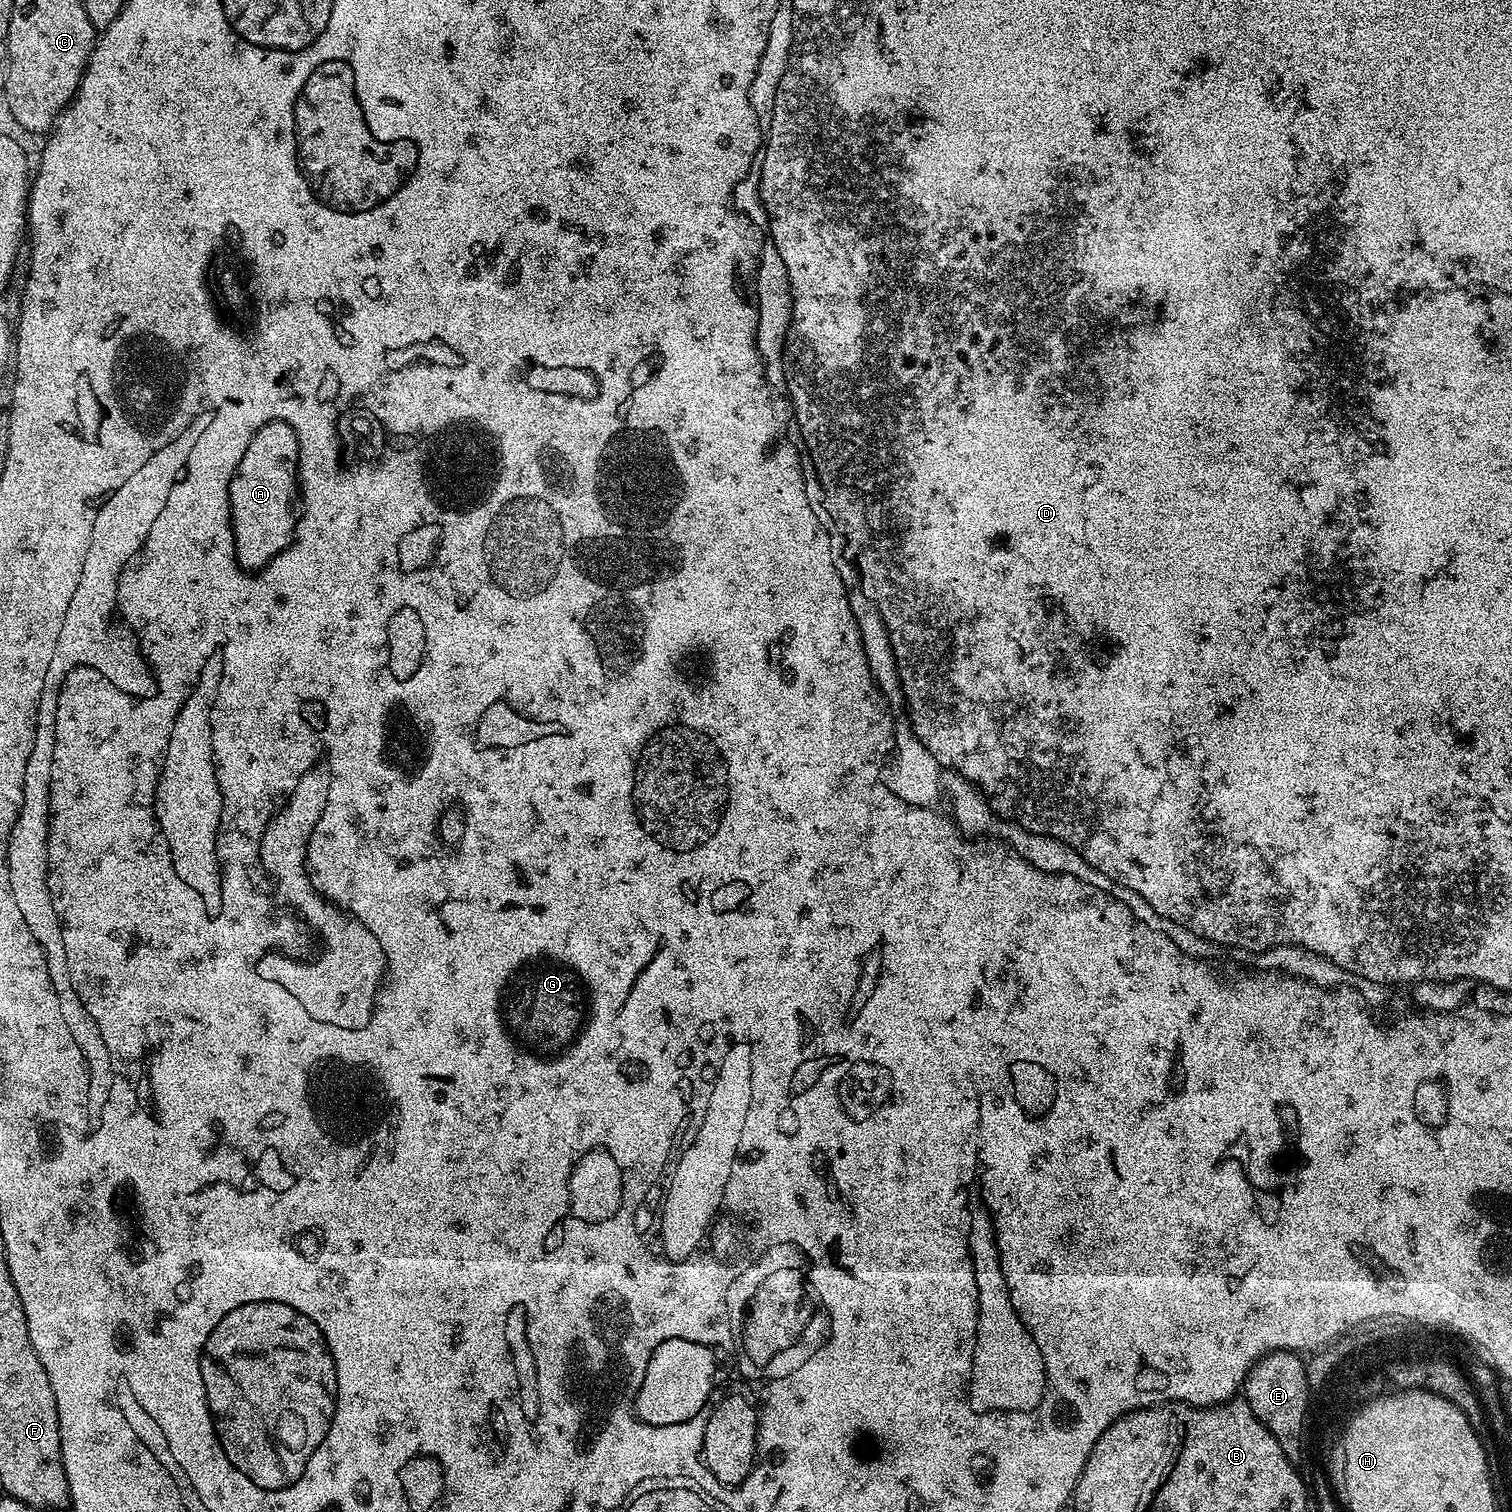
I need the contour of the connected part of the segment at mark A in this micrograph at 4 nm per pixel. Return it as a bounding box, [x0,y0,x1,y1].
[230,460,298,570]

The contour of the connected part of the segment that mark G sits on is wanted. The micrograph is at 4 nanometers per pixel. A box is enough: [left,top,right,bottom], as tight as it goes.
[508,956,592,1060]

